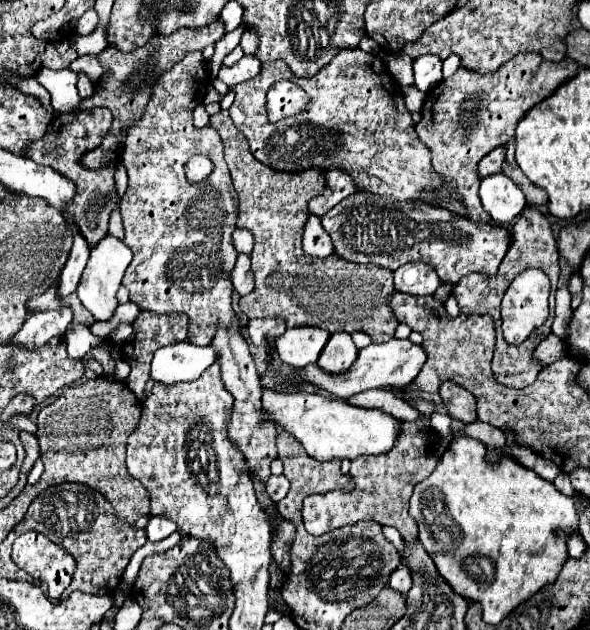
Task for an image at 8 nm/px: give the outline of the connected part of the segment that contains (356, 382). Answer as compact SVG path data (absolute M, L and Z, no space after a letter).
M391 338L383 344L369 344L367 348L361 348L357 354L357 360L345 374L325 374L317 364L309 364L301 370L295 370L289 378L275 378L275 388L295 388L299 384L311 384L315 388L321 388L337 398L351 398L353 394L359 394L363 390L371 388L405 388L415 380L419 370L425 364L425 352L421 346L409 342L409 340L397 340Z

